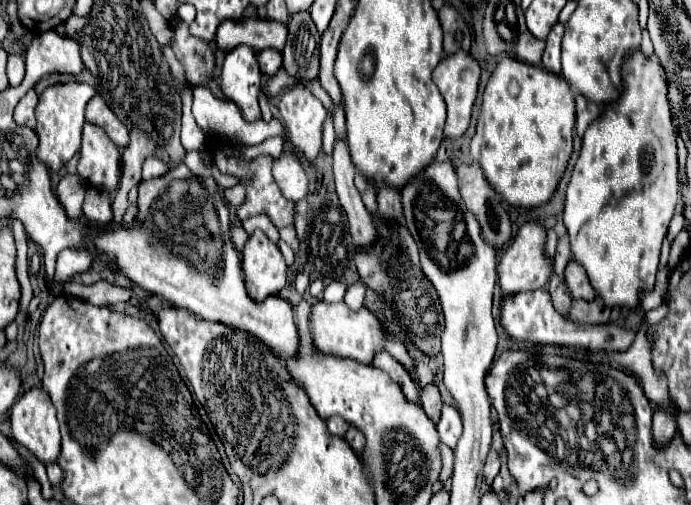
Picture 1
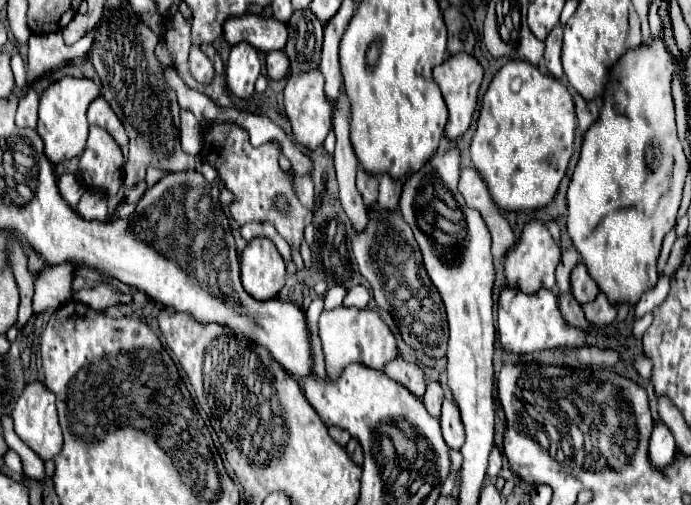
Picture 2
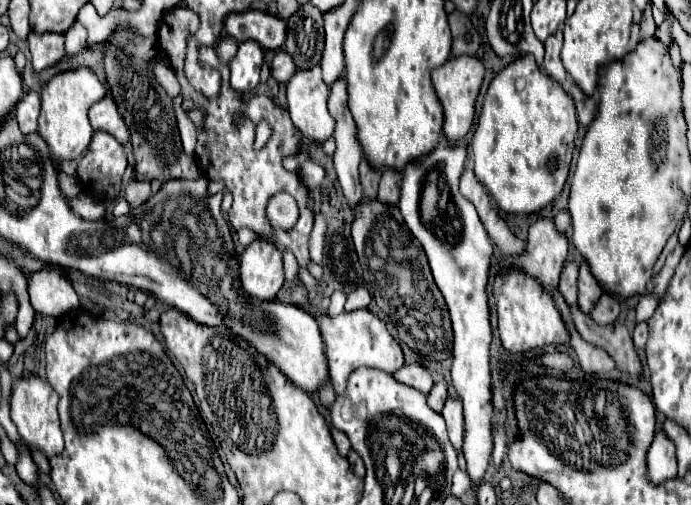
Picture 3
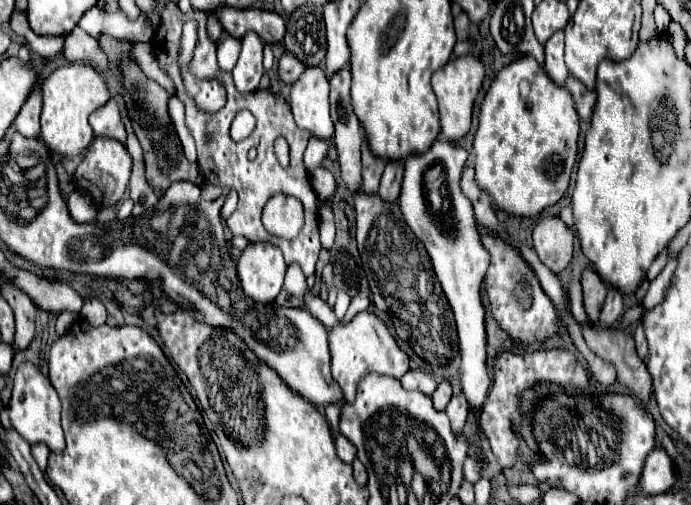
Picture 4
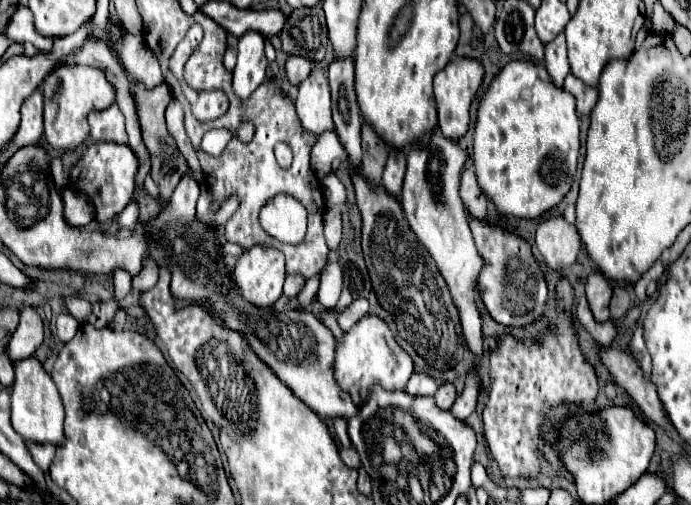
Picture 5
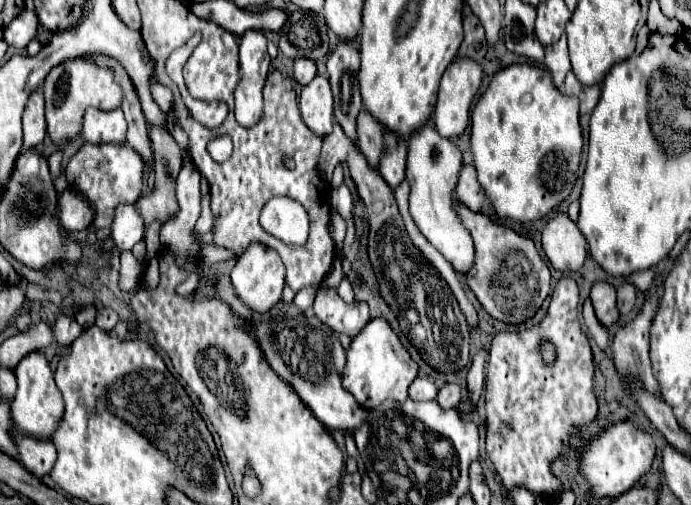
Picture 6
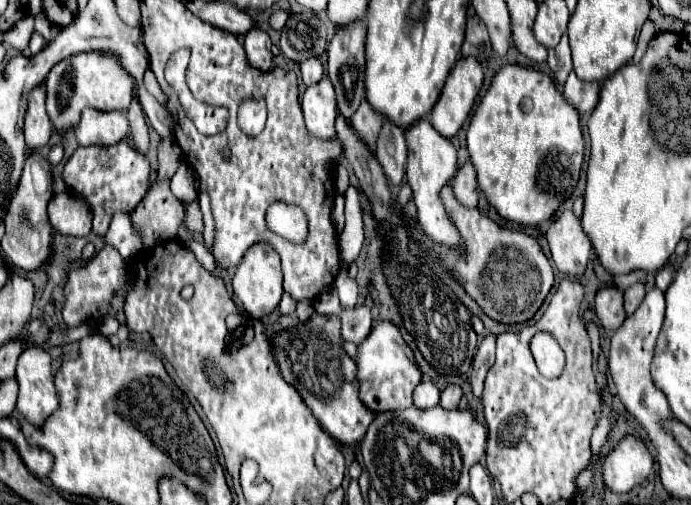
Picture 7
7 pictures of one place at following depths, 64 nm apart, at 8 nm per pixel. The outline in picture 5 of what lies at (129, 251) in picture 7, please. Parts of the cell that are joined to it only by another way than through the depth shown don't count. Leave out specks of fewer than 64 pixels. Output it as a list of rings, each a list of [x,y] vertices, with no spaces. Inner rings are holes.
[[[130,200],[126,204],[126,208],[118,214],[118,226],[120,228],[134,228],[136,222],[138,222],[138,204],[134,200]]]

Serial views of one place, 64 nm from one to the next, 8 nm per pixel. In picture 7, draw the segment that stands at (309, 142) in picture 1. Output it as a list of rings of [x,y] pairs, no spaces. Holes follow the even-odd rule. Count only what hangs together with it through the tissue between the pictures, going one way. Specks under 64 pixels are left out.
[[[324,76],[314,86],[308,86],[302,96],[302,112],[306,120],[308,132],[312,132],[320,140],[330,140],[336,136],[334,120],[336,120],[336,94],[332,82]]]

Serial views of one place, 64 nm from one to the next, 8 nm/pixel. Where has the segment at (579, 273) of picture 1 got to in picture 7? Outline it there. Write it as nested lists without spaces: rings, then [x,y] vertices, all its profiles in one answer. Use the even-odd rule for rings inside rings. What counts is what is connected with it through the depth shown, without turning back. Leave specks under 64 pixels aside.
[[[604,286],[596,292],[594,310],[596,310],[600,324],[606,330],[618,330],[622,326],[622,322],[626,320],[622,292],[618,288],[612,288],[612,286]]]

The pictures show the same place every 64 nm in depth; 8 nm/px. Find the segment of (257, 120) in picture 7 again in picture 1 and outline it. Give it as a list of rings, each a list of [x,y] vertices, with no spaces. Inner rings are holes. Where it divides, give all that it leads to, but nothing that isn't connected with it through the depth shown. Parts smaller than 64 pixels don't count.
[[[240,46],[226,54],[220,72],[220,90],[232,100],[246,122],[254,122],[260,118],[258,94],[260,94],[262,72],[256,64],[256,52]]]

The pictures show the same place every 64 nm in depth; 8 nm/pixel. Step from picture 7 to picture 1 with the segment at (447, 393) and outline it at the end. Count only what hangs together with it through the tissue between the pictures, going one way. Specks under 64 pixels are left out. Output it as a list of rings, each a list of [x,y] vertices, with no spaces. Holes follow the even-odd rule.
[[[428,384],[428,386],[422,388],[420,404],[422,404],[426,416],[436,424],[440,420],[440,412],[442,412],[442,398],[440,398],[436,384]]]

